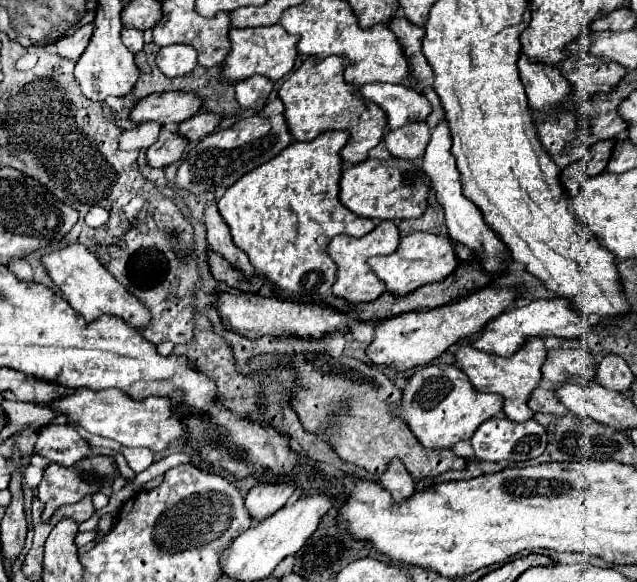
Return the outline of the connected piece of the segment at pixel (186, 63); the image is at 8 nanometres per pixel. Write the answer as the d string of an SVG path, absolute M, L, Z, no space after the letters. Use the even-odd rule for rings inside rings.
M172 44L172 46L160 48L160 52L156 54L156 64L164 76L174 78L174 76L184 76L192 72L198 66L198 58L192 46Z

